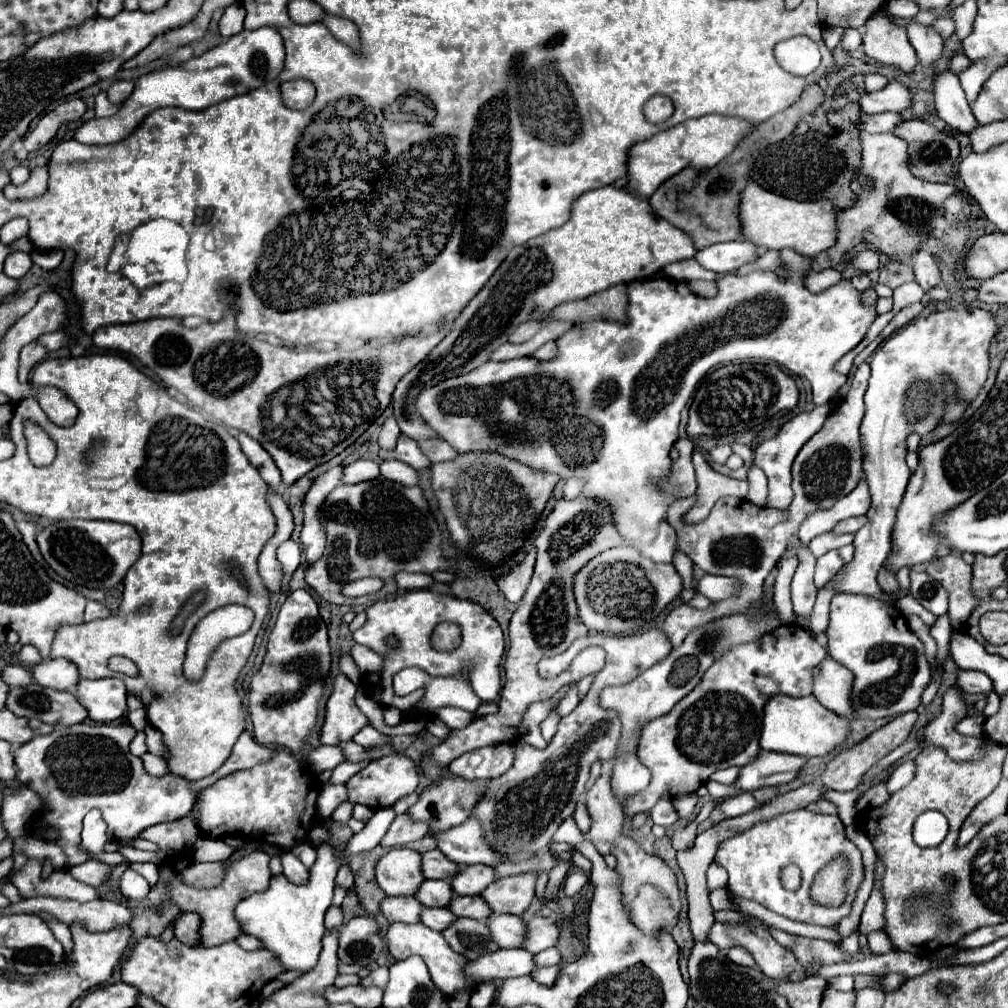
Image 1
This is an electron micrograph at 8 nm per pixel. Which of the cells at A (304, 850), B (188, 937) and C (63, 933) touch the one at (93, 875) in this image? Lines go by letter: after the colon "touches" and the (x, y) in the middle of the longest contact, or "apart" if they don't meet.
A: apart
B: apart
C: apart

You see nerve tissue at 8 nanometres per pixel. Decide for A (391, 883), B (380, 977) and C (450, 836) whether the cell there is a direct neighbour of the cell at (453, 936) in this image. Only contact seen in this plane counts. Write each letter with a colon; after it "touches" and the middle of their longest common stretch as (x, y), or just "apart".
A: apart
B: apart
C: apart

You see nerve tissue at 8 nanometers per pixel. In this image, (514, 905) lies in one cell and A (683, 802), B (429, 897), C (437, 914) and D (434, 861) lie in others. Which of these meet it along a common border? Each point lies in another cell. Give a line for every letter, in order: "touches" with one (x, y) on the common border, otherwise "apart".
A: apart
B: apart
C: apart
D: apart

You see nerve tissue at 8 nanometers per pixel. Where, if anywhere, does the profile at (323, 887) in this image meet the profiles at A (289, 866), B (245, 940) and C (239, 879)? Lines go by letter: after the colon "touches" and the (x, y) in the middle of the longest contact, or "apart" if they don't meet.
A: touches (297, 883)
B: touches (256, 937)
C: touches (243, 899)

